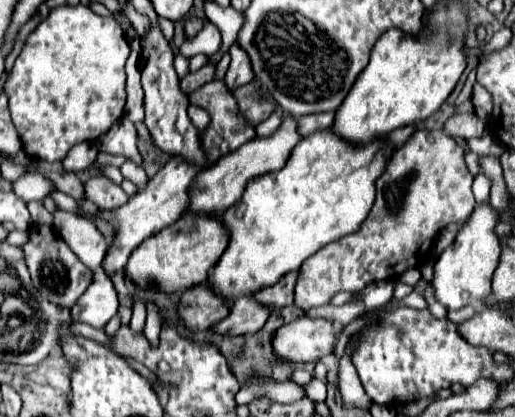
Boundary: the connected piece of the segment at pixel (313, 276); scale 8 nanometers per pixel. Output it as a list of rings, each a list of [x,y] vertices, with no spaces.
[[[416,130],[388,160],[386,172],[376,184],[376,202],[362,228],[340,238],[310,256],[296,284],[296,306],[308,312],[330,302],[340,292],[358,292],[370,282],[396,278],[408,268],[426,262],[436,234],[448,224],[460,224],[470,216],[476,202],[472,196],[474,176],[464,162],[464,148],[444,130]]]

